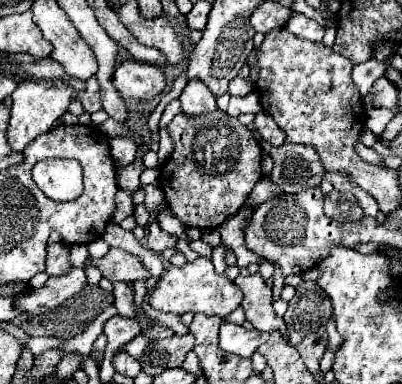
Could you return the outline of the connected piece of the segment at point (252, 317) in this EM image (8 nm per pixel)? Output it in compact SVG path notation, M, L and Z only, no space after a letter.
M239 275L235 279L235 285L243 291L243 303L241 307L245 309L247 321L257 329L265 333L279 331L283 341L289 341L287 325L283 319L277 319L273 311L273 297L271 289L265 285L265 279L257 275Z

